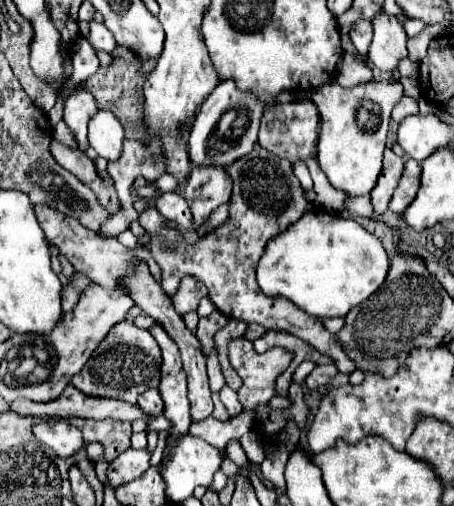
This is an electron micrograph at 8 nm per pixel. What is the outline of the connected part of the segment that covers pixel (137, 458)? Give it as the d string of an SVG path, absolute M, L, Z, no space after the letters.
M130 447L118 459L114 459L110 463L108 479L110 479L112 487L118 487L120 483L138 479L148 467L150 467L150 451Z

